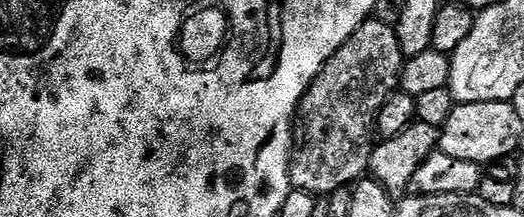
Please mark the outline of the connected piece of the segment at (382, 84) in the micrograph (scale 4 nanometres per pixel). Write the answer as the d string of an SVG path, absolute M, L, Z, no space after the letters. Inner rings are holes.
M365 21L327 59L293 118L293 150L289 156L289 183L293 189L321 199L325 193L352 186L366 176L377 137L377 116L390 95L398 92L407 58L399 47L397 30L387 23Z

